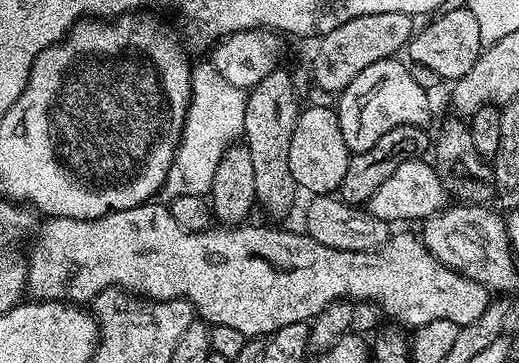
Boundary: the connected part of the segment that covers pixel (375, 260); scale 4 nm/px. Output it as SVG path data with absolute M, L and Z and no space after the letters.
M156 203L139 204L130 210L118 210L93 220L62 218L61 216L45 219L39 225L38 231L31 241L30 251L26 256L28 261L27 295L33 301L63 300L84 306L92 301L102 290L122 288L125 292L130 292L150 300L189 300L192 303L195 315L203 320L205 324L209 326L214 324L230 326L233 330L239 330L246 338L267 338L272 333L282 330L282 326L290 326L290 322L310 322L323 308L330 306L336 300L348 302L372 301L379 306L385 317L397 316L398 319L405 320L410 326L409 329L412 330L426 326L426 322L438 322L439 320L454 322L458 325L474 322L474 318L478 318L478 314L482 314L482 310L486 310L490 303L490 292L487 288L440 262L434 254L428 252L421 237L416 234L411 236L408 232L400 232L397 236L396 233L389 235L388 241L381 248L375 248L373 252L334 250L330 246L322 246L322 242L318 242L306 234L300 233L299 236L296 232L283 232L280 228L255 228L252 222L245 223L243 226L211 226L205 229L204 232L188 232L175 221L174 214L171 213L168 206Z

